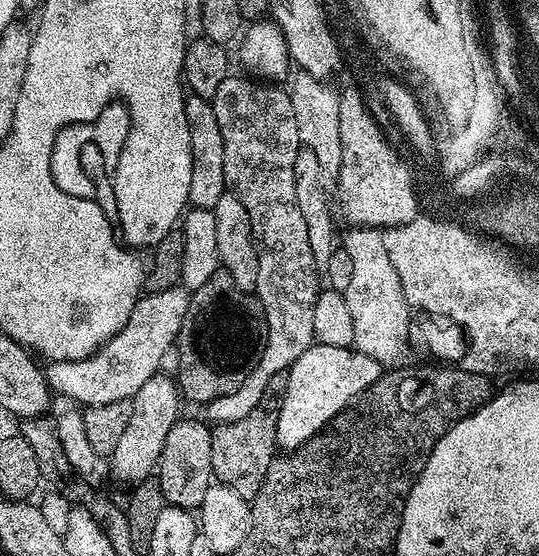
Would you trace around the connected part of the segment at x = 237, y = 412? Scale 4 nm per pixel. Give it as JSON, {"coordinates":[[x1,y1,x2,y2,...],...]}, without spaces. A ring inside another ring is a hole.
{"coordinates":[[229,74,225,82,221,82,211,105,213,114,217,114,217,126,221,126,221,138,225,138,225,182,228,189,241,198,241,206,249,210,259,259,254,295,265,310,267,345,242,386,233,390,233,394,206,405,206,419,215,420,216,425,245,418,245,414,261,402,269,378,287,372,291,364,316,343,313,310,315,297,321,291,321,269,315,265,305,218,301,218,301,209,297,206,293,162,297,162,301,145,290,91,283,89,282,92,279,86,243,74,235,75]]}

